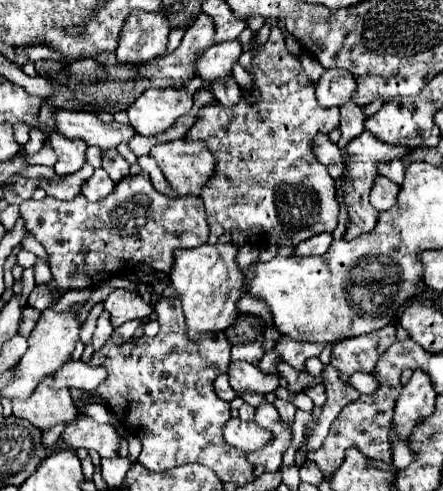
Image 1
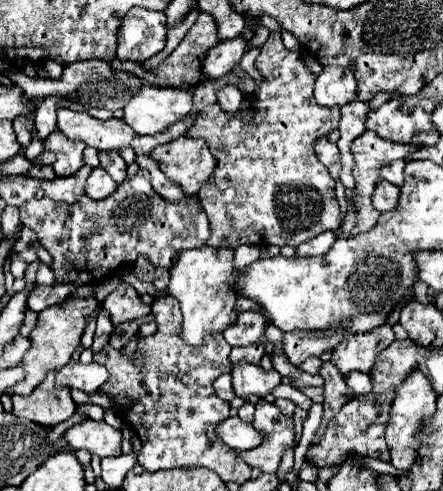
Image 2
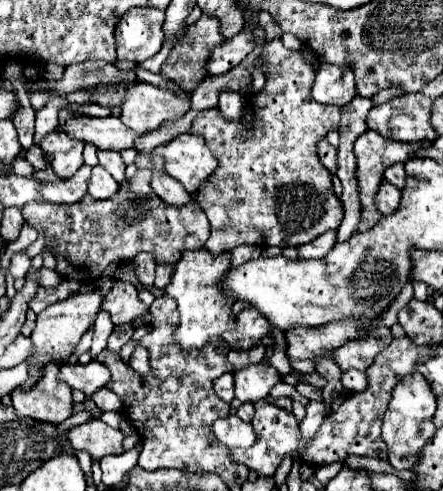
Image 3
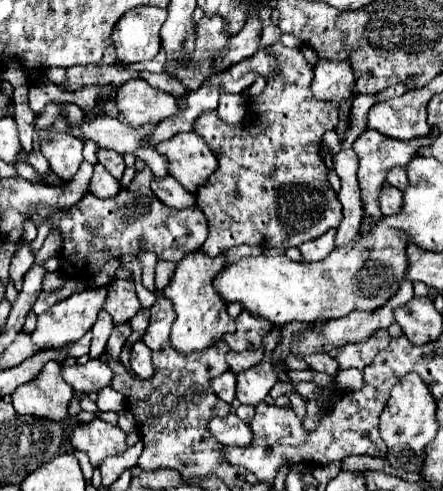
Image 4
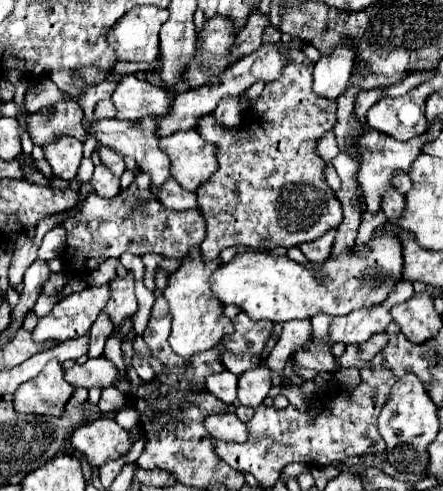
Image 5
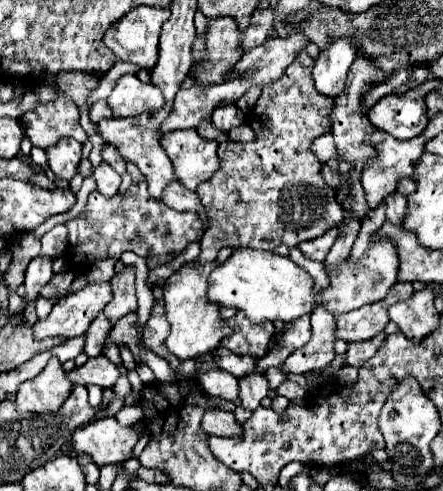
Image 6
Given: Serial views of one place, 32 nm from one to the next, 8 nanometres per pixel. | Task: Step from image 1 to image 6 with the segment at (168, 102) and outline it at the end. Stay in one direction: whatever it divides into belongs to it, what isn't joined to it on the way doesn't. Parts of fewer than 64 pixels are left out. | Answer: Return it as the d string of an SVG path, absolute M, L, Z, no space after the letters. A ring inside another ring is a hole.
M124 74L116 80L114 90L106 102L112 108L114 118L128 118L162 108L164 96L158 88L140 82L134 74Z

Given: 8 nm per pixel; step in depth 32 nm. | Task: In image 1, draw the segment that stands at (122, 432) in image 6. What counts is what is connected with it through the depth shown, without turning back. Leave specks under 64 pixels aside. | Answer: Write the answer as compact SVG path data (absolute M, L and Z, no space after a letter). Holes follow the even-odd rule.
M80 416L80 420L66 426L62 438L74 450L96 450L100 458L116 458L120 450L120 434L116 428L110 424L98 424L88 416Z

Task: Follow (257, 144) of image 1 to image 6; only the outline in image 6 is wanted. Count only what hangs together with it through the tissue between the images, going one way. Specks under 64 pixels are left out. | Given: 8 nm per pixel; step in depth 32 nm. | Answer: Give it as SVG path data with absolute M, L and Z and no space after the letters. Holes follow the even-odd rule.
M302 50L286 68L284 76L264 88L264 94L250 114L250 124L258 134L254 142L228 142L224 132L212 128L210 120L198 128L200 136L204 134L208 140L220 142L220 168L196 190L210 218L210 226L200 242L200 256L194 260L196 264L214 262L218 250L224 246L276 250L284 244L294 248L306 240L314 240L344 220L344 212L340 204L336 204L336 192L322 180L322 164L310 150L310 144L328 132L328 116L334 104L334 98L324 96L314 88L313 65L314 60Z

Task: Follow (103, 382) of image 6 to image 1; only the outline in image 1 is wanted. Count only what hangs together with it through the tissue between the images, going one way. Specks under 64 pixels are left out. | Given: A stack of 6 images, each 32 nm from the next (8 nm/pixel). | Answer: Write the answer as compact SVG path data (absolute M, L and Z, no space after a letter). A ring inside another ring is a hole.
M70 360L64 364L54 376L54 388L78 388L92 392L106 380L106 372L102 366L90 366L80 360Z

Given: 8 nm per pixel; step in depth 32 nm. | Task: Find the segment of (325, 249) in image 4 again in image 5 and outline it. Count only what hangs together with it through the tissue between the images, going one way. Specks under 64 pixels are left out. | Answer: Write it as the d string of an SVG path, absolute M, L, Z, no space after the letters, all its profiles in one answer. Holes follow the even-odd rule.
M328 230L324 236L312 240L312 242L304 242L300 244L300 250L302 254L308 258L308 256L330 256L330 250L332 250L332 244L334 244L334 236L336 236L336 230Z

